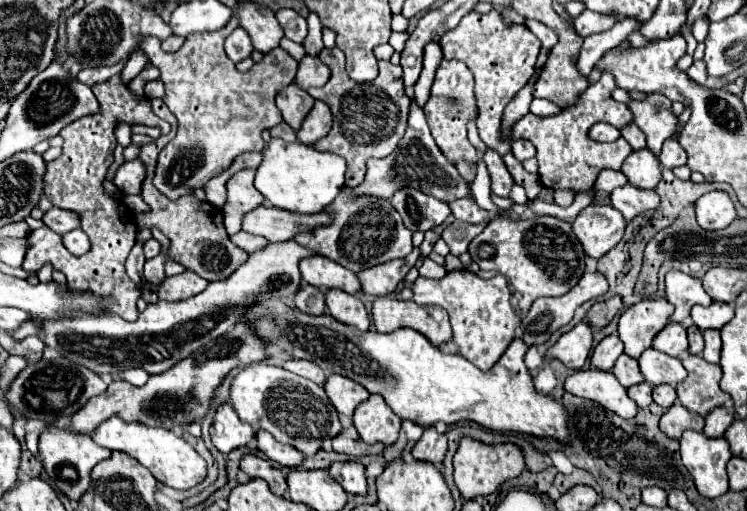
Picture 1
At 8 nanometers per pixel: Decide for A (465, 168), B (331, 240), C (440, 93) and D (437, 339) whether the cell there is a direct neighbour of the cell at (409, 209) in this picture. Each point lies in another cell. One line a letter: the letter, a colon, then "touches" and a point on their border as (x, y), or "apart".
A: apart
B: touches (400, 216)
C: apart
D: apart

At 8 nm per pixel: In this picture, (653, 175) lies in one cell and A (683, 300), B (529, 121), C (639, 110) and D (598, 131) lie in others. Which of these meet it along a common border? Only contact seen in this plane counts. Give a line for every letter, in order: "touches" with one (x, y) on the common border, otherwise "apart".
A: apart
B: touches (623, 160)
C: touches (652, 151)
D: apart

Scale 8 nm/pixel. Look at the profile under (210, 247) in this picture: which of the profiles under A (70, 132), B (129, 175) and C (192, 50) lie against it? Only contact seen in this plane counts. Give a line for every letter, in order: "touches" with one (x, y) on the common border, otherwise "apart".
A: touches (160, 118)
B: touches (145, 174)
C: touches (161, 150)

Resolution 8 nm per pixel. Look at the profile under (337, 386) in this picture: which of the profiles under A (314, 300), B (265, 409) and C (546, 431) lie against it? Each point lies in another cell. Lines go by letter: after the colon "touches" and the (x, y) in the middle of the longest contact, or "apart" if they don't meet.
A: apart
B: touches (330, 400)
C: touches (353, 381)

